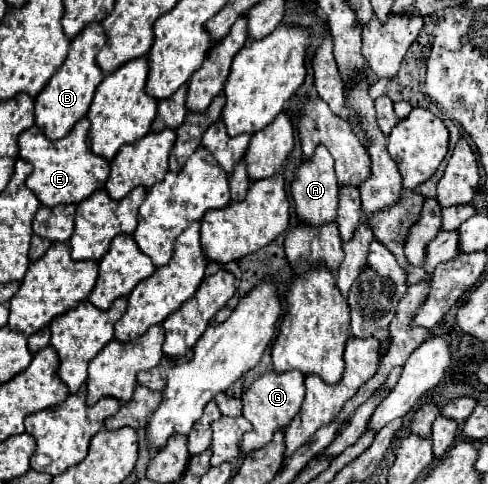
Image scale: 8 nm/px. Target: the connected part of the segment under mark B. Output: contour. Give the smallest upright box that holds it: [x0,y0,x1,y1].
[34,24,106,140]

